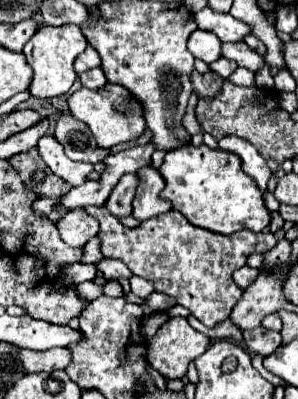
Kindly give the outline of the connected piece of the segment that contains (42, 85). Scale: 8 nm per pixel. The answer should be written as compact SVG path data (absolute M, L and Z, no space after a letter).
M73 24L61 26L61 28L41 26L37 30L37 34L25 44L25 50L23 50L27 64L33 68L33 78L29 84L31 96L47 100L47 98L55 98L55 96L69 92L69 88L73 86L73 82L77 78L73 60L85 50L85 46L87 46L87 40L81 34L79 26L73 26Z

